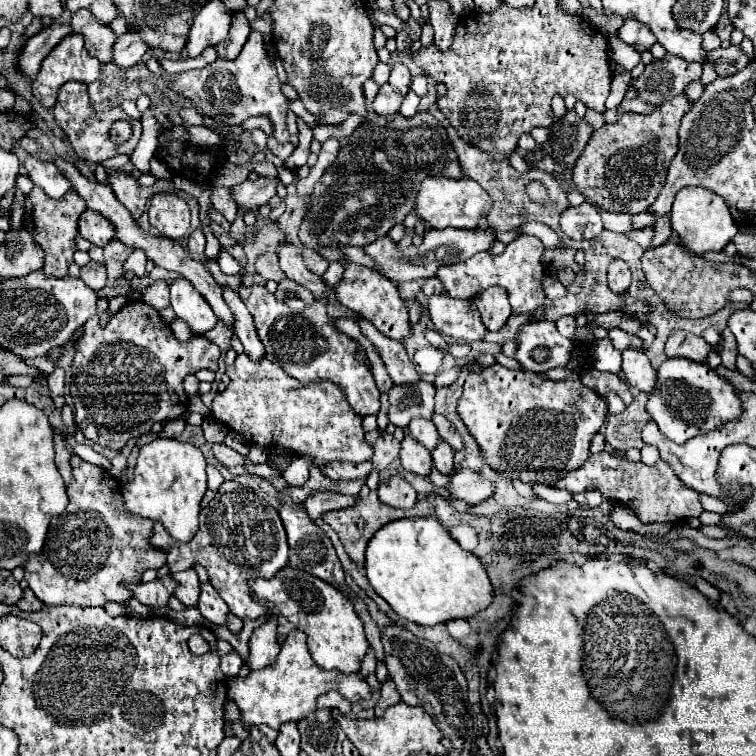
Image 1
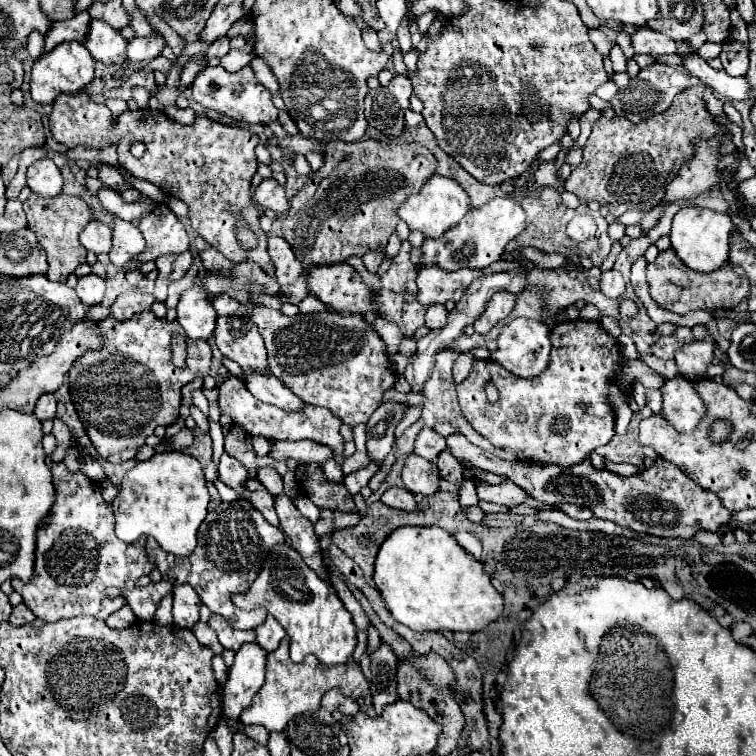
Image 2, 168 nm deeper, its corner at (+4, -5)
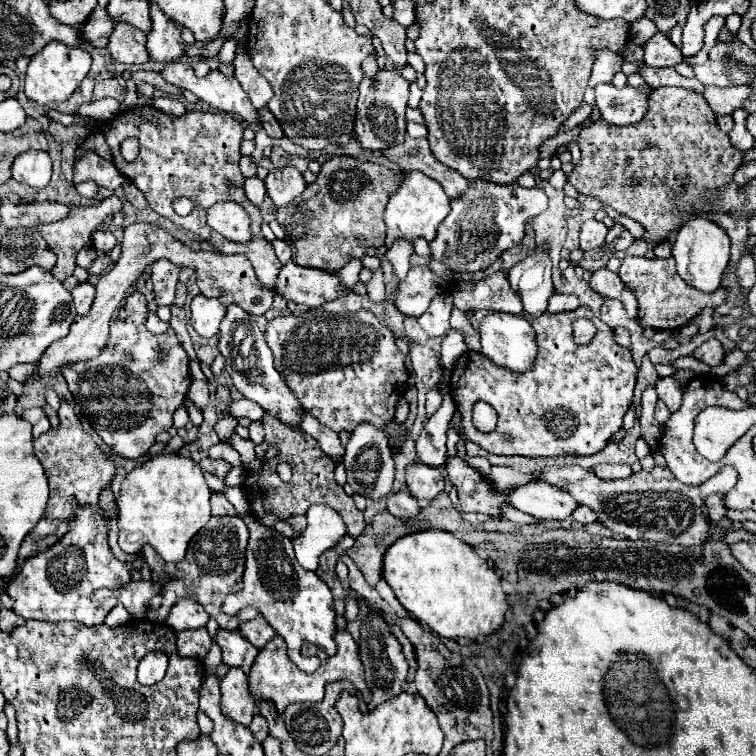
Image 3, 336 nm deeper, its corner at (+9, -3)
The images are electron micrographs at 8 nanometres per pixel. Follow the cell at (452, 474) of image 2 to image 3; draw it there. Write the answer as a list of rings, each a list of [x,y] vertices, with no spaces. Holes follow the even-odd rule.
[[[449,457],[447,465],[445,465],[445,471],[449,475],[449,481],[459,491],[459,507],[461,507],[461,511],[473,511],[473,513],[499,517],[503,503],[511,505],[511,501],[507,499],[507,495],[511,491],[497,491],[465,459]]]

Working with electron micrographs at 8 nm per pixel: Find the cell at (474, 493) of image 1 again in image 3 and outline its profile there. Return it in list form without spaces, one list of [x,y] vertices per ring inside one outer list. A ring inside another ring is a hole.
[[[537,481],[527,483],[511,491],[511,503],[515,509],[539,517],[539,519],[567,519],[579,505],[567,491],[551,487],[551,483]]]

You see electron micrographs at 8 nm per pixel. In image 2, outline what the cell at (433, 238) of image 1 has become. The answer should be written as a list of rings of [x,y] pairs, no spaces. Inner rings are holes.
[[[492,199],[490,203],[482,205],[480,209],[472,209],[454,229],[450,229],[446,235],[438,237],[438,239],[430,239],[426,237],[422,243],[422,265],[418,265],[418,269],[428,267],[428,265],[438,265],[444,271],[456,271],[462,267],[490,267],[494,261],[500,259],[500,255],[504,253],[504,247],[508,245],[508,241],[512,241],[516,235],[520,235],[524,231],[524,209],[514,203],[512,199]]]

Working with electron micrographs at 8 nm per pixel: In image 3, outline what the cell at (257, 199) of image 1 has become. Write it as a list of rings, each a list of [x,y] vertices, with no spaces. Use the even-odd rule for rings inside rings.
[[[285,167],[285,169],[269,171],[265,179],[265,187],[275,207],[285,207],[297,195],[301,195],[307,185],[305,185],[303,175],[295,167]]]

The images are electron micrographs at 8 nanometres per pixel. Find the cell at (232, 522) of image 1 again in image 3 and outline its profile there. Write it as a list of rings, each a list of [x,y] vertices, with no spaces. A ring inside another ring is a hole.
[[[213,517],[189,543],[187,557],[181,563],[165,563],[153,549],[143,547],[143,557],[153,571],[153,581],[161,583],[163,603],[161,615],[169,613],[169,609],[185,595],[195,599],[205,611],[219,623],[221,629],[237,629],[243,621],[249,621],[257,615],[255,609],[241,609],[237,615],[225,615],[221,605],[229,593],[241,589],[241,575],[245,569],[245,547],[247,547],[249,531],[247,525],[239,517]]]

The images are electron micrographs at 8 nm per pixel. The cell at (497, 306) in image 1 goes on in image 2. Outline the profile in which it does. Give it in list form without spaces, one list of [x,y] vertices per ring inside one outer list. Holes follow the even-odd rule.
[[[504,291],[494,293],[486,305],[486,311],[474,323],[476,333],[486,335],[496,323],[500,323],[502,319],[506,319],[510,315],[514,305],[516,305],[516,297],[512,297],[512,293],[504,293]]]

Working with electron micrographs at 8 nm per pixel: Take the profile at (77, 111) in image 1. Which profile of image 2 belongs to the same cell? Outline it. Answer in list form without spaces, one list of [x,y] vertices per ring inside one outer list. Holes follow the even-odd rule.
[[[84,91],[60,93],[52,103],[52,109],[50,133],[58,143],[64,143],[70,149],[78,145],[86,149],[98,149],[98,143],[116,143],[118,165],[130,171],[136,179],[150,181],[162,187],[164,193],[186,201],[190,207],[188,217],[192,229],[202,235],[212,247],[216,247],[224,257],[228,257],[232,263],[254,261],[270,275],[274,273],[274,263],[266,253],[266,235],[260,229],[260,215],[252,203],[250,179],[258,167],[254,155],[254,147],[258,145],[256,133],[216,123],[204,115],[198,117],[194,125],[186,127],[154,109],[126,111],[120,117],[112,119],[110,109],[106,105],[96,105]],[[136,141],[142,141],[146,145],[146,153],[140,159],[130,153],[130,147]],[[238,215],[244,215],[250,231],[256,235],[256,249],[244,251],[238,243]]]

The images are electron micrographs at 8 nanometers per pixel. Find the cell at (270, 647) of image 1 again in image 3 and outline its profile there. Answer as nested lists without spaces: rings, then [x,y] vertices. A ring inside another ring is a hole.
[[[237,667],[229,669],[229,673],[221,679],[221,693],[223,715],[235,723],[249,727],[257,705],[255,699],[251,699],[247,675]]]

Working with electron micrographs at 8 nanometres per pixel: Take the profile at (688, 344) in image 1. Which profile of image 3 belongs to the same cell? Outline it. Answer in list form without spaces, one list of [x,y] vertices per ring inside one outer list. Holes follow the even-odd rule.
[[[711,337],[709,341],[705,341],[697,351],[695,351],[695,357],[701,359],[703,363],[707,363],[709,367],[715,367],[715,365],[721,365],[723,359],[725,359],[725,349],[723,345]]]

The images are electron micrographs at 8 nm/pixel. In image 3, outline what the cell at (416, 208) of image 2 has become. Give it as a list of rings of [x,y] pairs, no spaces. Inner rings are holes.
[[[411,171],[405,175],[403,183],[395,193],[389,195],[389,203],[385,207],[385,225],[387,225],[387,245],[391,245],[395,239],[407,239],[415,241],[417,237],[423,237],[427,241],[433,241],[437,235],[439,223],[449,215],[449,197],[445,195],[443,187],[423,175],[421,171]]]

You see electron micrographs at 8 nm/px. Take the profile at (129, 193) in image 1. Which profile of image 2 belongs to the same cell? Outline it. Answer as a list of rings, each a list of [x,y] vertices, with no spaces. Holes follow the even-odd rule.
[[[100,165],[100,175],[98,175],[98,179],[100,179],[105,186],[114,189],[114,191],[120,191],[120,187],[125,183],[120,169],[118,169],[118,167],[112,167],[112,165]]]

